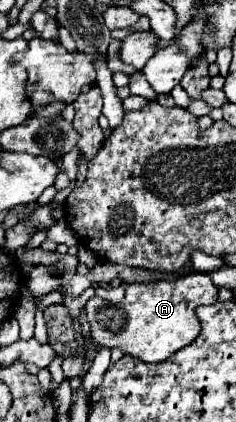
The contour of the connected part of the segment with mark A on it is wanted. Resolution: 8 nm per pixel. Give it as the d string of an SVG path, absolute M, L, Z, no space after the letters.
M186 273L174 281L156 283L128 283L126 295L120 303L108 303L100 297L92 297L86 303L86 317L92 339L100 347L120 349L126 355L138 357L148 363L164 361L178 349L186 347L200 331L196 319L196 307L216 303L218 287L206 273Z

